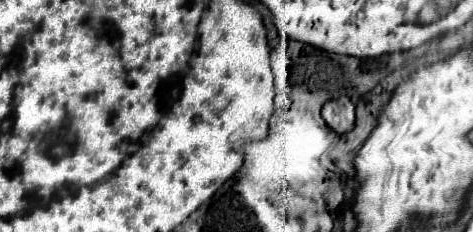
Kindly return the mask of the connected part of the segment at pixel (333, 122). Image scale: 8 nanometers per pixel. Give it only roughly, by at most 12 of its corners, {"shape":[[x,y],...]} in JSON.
{"shape":[[349,98],[327,102],[323,114],[335,134],[355,128],[355,106]]}

